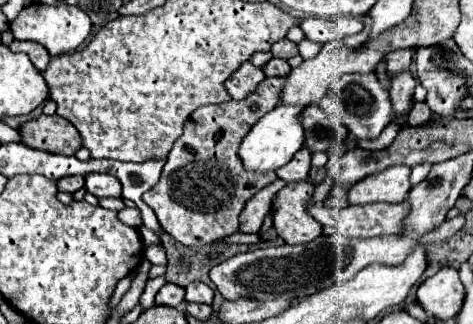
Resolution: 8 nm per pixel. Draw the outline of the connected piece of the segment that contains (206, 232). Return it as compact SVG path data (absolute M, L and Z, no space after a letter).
M266 77L254 93L236 101L202 105L184 123L184 133L174 141L160 181L144 193L144 203L156 213L162 229L188 247L202 247L238 231L238 215L246 201L262 187L276 181L276 173L246 171L238 159L238 145L246 131L278 105L286 77Z

